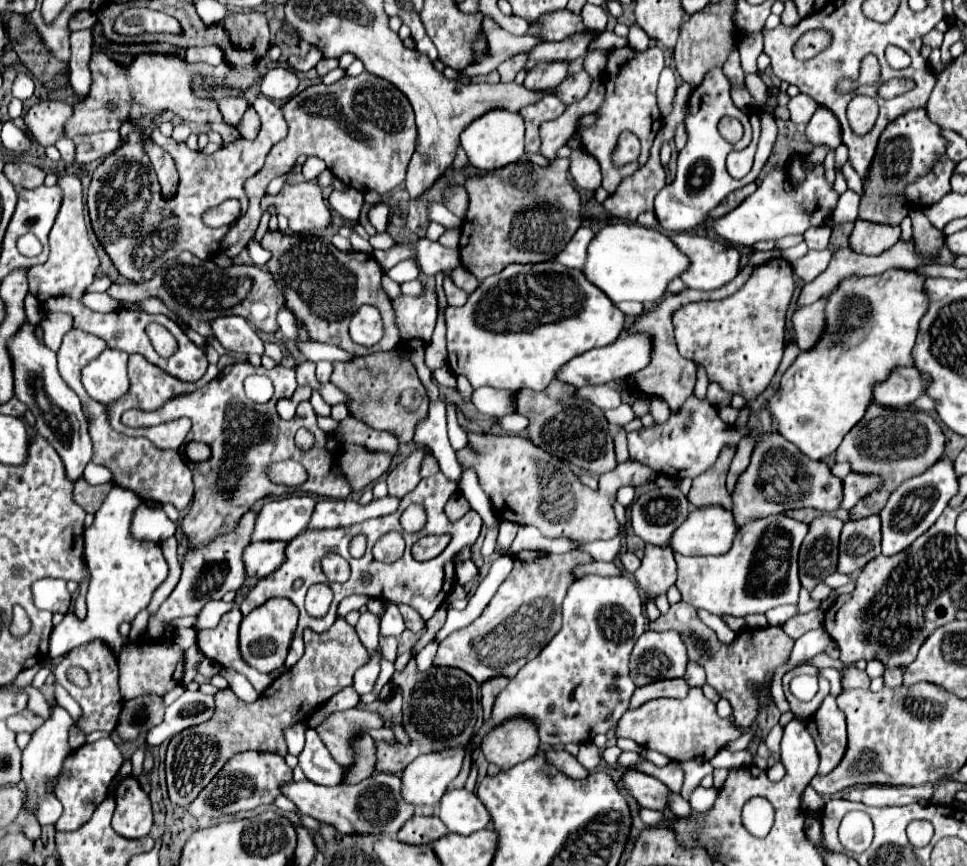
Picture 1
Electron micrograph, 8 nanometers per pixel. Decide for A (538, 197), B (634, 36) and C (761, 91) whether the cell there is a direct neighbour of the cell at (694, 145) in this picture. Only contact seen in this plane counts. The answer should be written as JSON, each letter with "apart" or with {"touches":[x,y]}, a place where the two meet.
{"A":"apart","B":"apart","C":{"touches":[766,105]}}

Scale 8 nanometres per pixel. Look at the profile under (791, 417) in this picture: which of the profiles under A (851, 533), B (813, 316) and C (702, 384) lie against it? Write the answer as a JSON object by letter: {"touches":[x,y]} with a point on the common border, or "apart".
{"A":"apart","B":{"touches":[822,329]},"C":"apart"}

